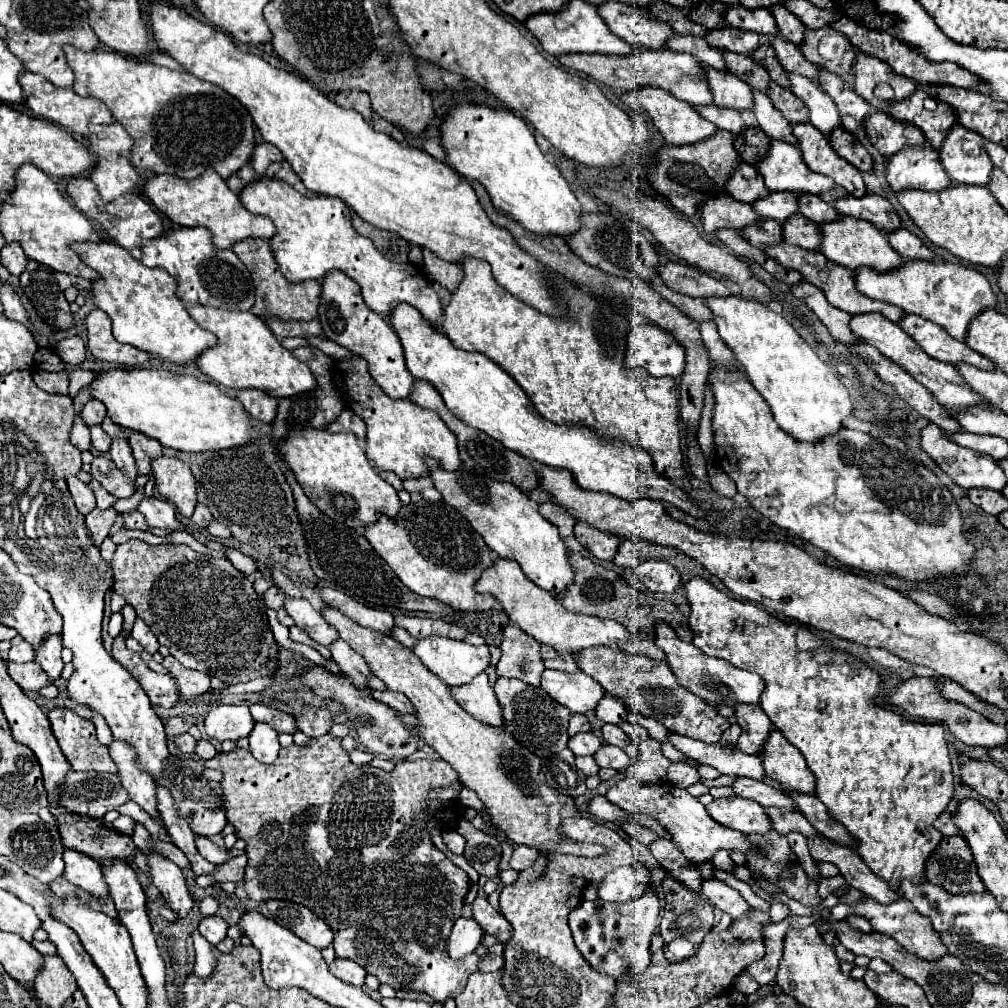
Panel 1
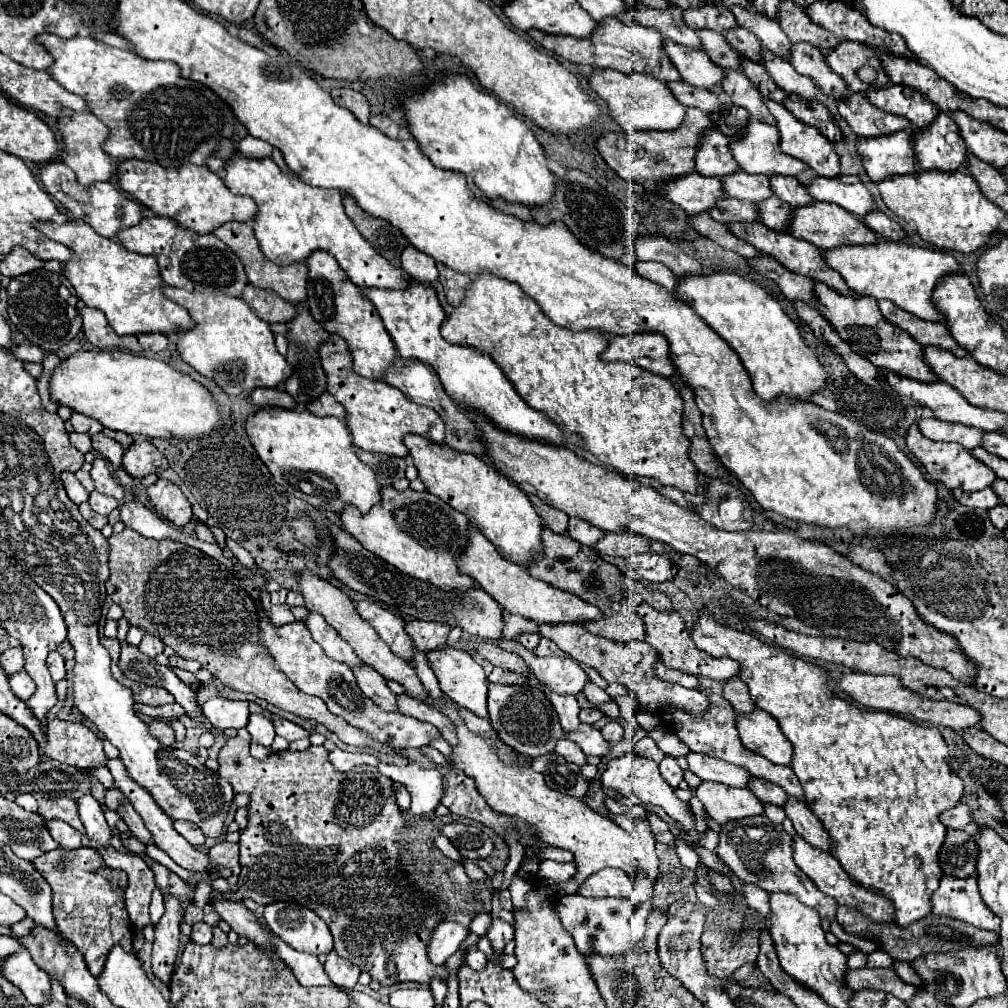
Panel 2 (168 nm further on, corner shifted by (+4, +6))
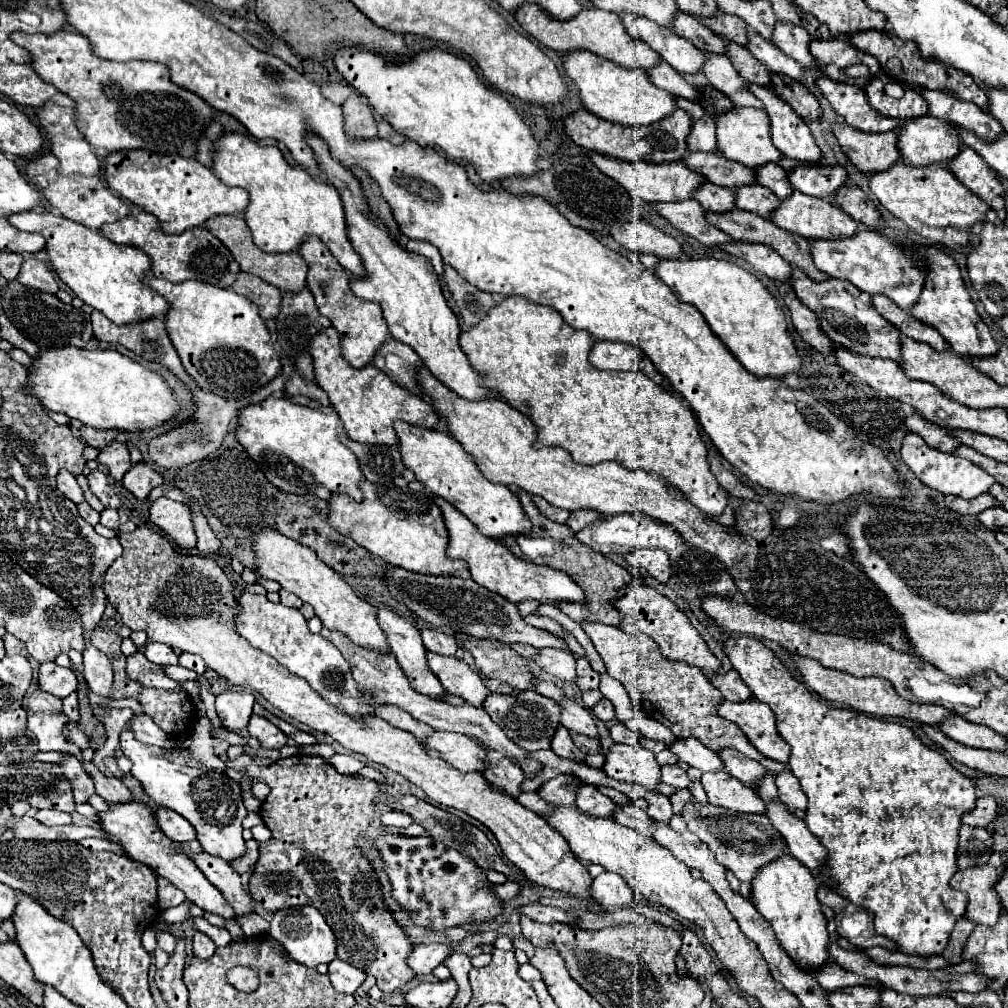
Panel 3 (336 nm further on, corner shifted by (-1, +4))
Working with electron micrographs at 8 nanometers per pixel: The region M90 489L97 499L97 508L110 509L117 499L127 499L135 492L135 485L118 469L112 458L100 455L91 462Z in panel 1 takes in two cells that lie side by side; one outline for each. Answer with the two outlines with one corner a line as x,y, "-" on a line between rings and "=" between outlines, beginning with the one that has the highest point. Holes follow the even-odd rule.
100,455
91,462
91,477
100,483
108,493
116,499
127,499
135,492
135,485
124,476
123,471
118,469
112,458
=
92,478
91,483
89,483
90,489
94,492
94,496
97,499
97,508
99,509
110,509
113,508
116,497
113,497
111,493
108,493
100,483
97,483
94,478

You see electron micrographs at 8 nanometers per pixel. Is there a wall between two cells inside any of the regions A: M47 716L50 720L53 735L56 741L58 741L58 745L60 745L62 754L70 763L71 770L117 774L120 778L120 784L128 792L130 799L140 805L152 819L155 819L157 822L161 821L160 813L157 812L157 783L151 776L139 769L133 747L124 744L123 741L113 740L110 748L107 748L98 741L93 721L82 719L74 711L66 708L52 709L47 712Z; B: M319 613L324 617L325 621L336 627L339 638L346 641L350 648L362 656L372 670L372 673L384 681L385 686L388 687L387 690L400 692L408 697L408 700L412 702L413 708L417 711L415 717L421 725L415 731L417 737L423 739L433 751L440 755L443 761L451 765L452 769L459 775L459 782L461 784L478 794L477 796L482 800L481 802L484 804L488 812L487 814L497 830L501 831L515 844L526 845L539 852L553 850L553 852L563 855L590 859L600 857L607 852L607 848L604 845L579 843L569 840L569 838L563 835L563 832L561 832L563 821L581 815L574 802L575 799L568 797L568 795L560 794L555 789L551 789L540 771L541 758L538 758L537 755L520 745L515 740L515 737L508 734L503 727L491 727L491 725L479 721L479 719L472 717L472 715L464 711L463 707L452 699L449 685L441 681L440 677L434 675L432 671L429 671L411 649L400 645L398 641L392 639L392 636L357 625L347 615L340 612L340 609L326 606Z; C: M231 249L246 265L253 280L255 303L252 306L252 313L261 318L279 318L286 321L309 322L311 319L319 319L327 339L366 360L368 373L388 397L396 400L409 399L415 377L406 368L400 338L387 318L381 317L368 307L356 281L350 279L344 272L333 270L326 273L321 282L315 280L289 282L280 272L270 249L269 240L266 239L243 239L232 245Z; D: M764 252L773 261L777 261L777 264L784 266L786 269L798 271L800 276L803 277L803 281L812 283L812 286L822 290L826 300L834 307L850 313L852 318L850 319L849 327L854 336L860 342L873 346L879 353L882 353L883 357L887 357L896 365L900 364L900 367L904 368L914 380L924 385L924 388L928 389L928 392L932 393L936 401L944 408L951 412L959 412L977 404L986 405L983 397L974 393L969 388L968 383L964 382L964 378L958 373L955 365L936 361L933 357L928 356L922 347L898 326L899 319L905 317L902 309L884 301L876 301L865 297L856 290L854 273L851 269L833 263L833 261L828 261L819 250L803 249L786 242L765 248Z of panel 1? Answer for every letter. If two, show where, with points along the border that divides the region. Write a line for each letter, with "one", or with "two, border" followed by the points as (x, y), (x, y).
A: two, border (109, 748), (108, 752), (115, 764), (117, 773)
B: one
C: two, border (321, 282), (319, 300), (317, 317)
D: two, border (852, 315), (859, 312), (876, 311), (896, 323)

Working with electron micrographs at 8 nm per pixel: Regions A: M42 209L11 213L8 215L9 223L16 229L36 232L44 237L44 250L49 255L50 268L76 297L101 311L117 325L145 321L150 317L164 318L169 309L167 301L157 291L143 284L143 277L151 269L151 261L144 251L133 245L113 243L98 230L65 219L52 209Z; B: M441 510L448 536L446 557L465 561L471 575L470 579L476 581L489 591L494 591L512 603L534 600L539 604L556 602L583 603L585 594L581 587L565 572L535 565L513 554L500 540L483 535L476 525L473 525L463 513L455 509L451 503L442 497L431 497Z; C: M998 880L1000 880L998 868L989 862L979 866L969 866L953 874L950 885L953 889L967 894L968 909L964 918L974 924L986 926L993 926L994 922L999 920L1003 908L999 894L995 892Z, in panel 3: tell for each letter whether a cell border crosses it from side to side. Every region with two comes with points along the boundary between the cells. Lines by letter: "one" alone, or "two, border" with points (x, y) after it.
A: one
B: one
C: one

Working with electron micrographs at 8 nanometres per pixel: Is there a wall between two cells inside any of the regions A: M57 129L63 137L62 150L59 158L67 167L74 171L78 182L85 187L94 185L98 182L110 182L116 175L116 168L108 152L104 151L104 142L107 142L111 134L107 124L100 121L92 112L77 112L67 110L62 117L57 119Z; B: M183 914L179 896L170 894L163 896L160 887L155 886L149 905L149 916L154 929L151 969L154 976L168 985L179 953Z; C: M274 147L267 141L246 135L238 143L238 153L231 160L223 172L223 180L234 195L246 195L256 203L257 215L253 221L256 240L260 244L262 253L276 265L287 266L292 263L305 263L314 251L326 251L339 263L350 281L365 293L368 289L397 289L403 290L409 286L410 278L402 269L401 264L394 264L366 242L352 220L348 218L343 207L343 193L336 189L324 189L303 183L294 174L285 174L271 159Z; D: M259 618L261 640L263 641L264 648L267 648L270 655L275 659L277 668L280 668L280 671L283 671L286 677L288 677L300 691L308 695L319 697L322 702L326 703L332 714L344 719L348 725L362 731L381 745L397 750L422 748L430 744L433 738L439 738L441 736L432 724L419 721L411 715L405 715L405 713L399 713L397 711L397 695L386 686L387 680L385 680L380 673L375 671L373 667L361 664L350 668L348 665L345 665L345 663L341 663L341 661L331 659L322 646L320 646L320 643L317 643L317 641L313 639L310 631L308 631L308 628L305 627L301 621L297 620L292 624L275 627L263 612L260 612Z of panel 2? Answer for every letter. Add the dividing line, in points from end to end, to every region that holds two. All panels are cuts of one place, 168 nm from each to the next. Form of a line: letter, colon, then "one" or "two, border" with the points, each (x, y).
A: one
B: two, border (163, 896), (161, 916), (152, 925)
C: two, border (238, 153), (243, 154), (247, 158), (270, 157)
D: two, border (351, 668), (355, 682), (365, 696), (371, 698), (385, 710), (396, 711)

